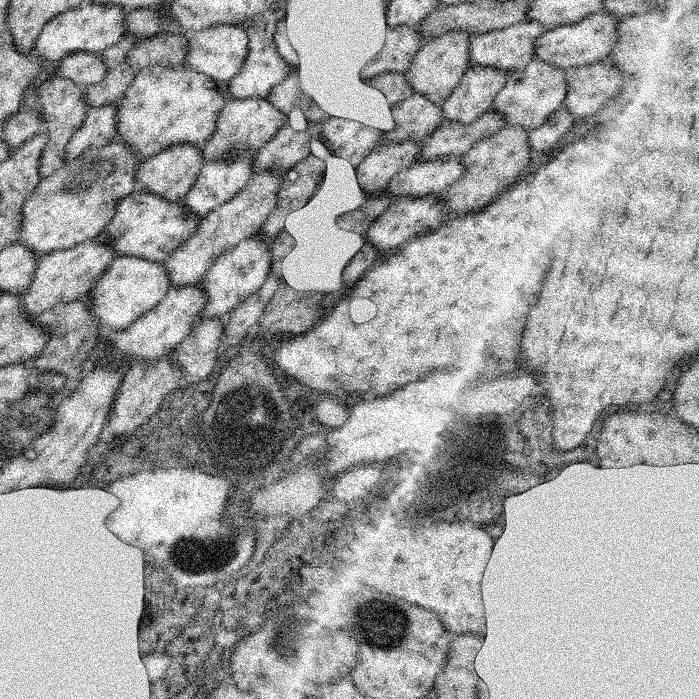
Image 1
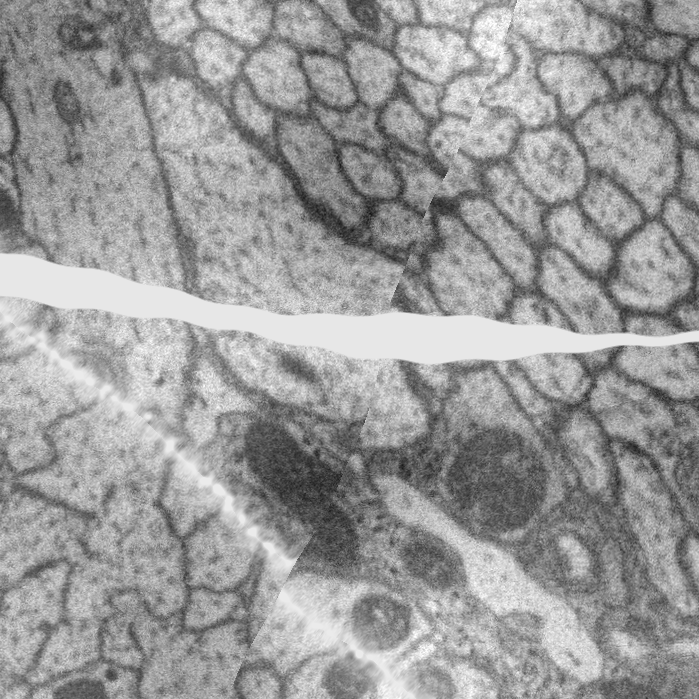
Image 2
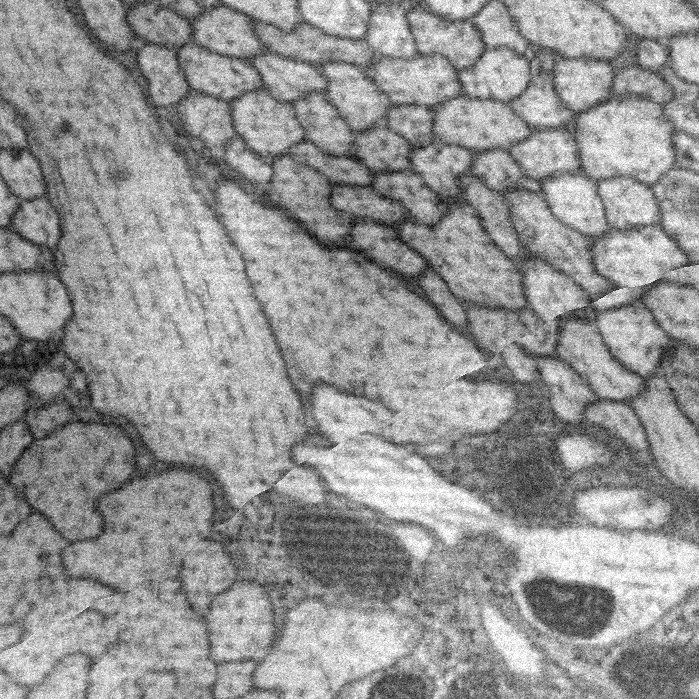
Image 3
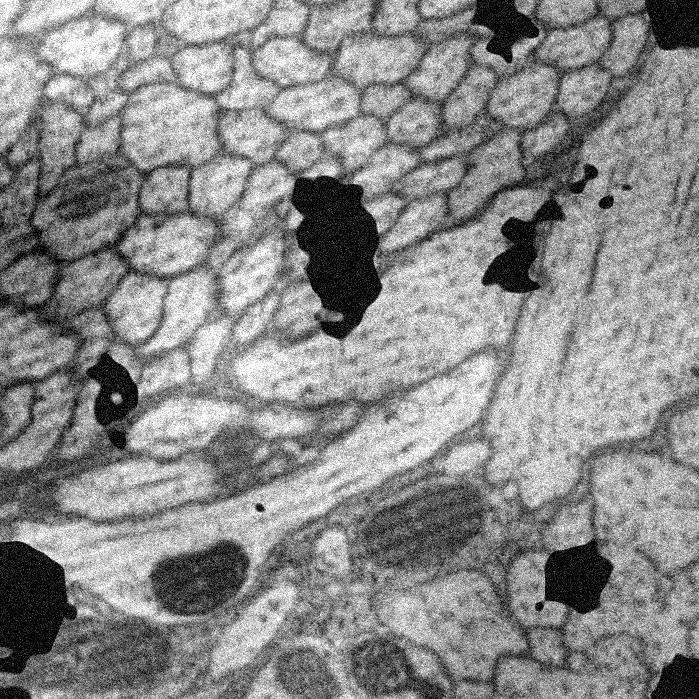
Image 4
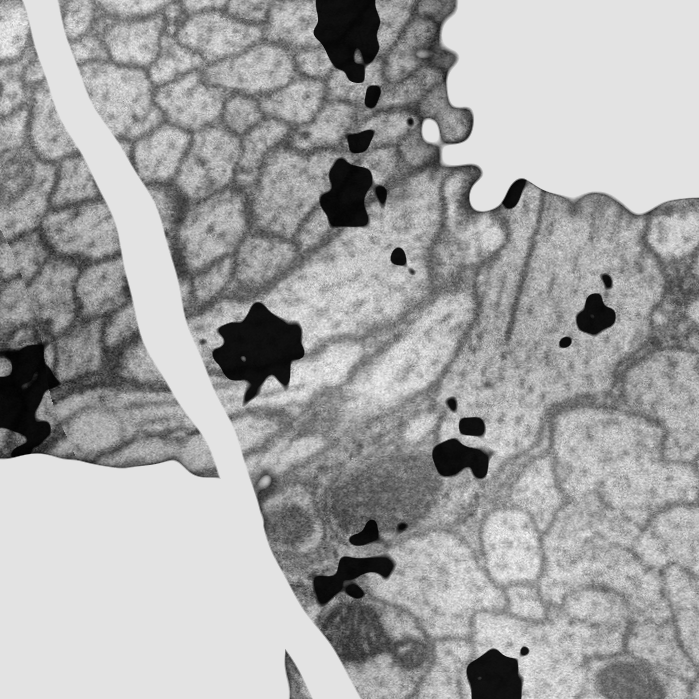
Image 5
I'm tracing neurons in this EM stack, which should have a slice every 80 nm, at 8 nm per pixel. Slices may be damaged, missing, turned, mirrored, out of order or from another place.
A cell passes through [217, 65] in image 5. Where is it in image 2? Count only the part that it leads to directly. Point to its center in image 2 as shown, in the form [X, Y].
[487, 135]

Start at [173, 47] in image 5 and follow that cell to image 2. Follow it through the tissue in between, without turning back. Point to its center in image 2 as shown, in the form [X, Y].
[518, 93]

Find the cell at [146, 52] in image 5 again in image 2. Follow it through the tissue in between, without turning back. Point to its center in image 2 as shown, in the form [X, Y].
[574, 80]

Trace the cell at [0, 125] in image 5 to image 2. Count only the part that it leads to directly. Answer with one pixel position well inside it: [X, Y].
[697, 187]

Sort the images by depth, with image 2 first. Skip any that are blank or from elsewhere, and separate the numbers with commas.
2, 1, 3, 4, 5

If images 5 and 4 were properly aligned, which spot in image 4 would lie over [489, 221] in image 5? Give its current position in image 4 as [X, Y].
[544, 268]

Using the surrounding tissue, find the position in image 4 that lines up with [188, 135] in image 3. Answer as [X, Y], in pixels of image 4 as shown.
[595, 111]

